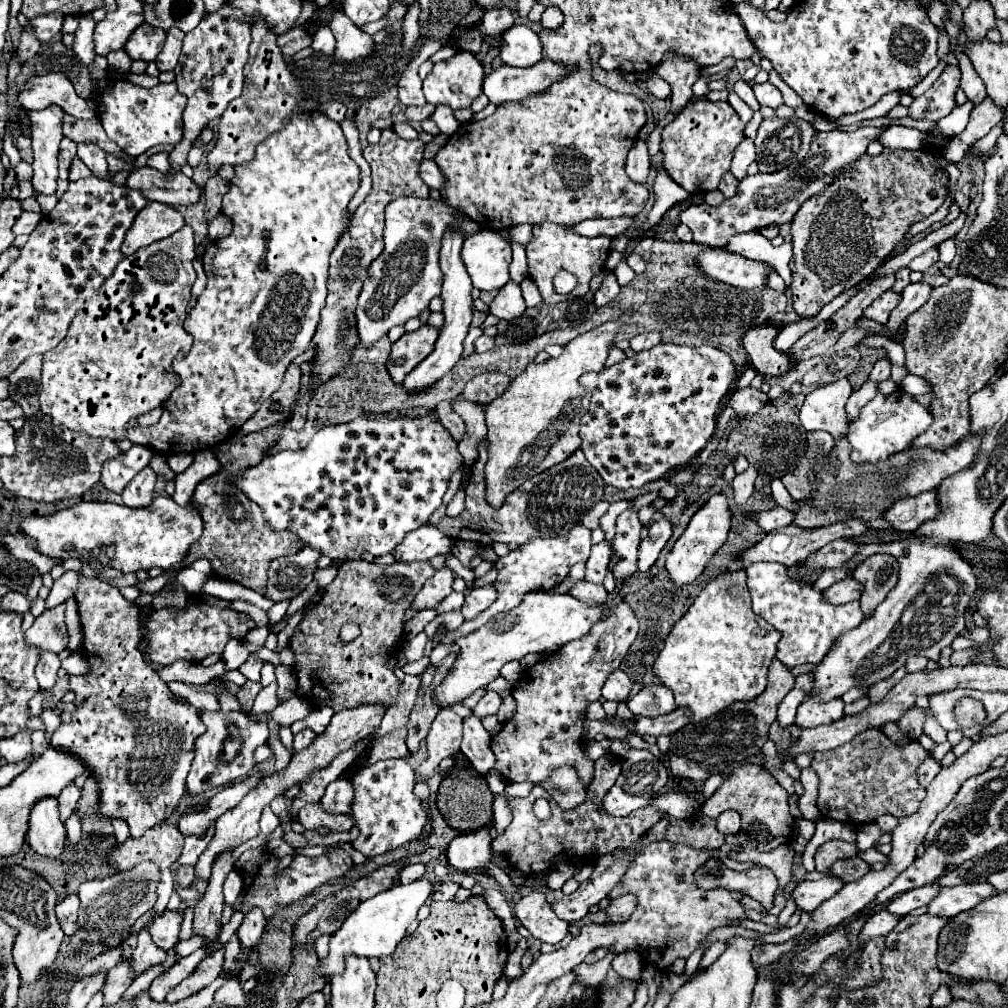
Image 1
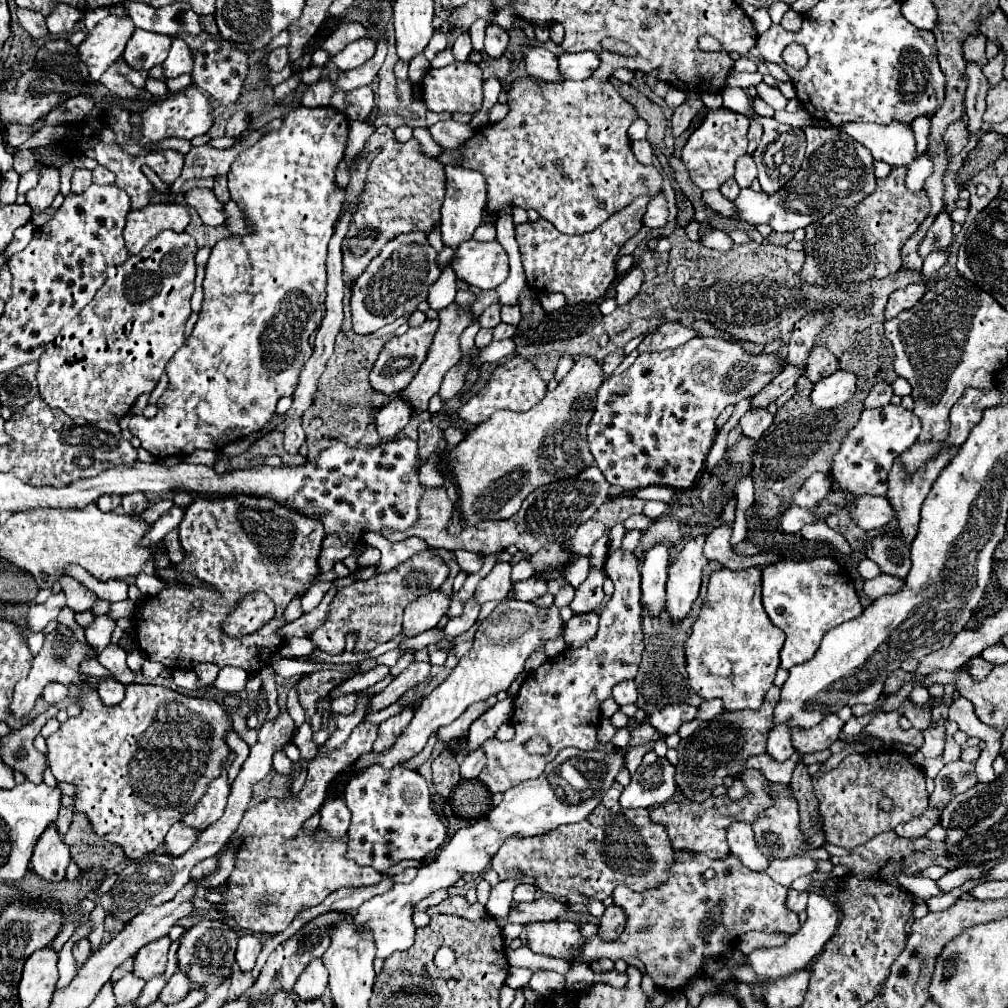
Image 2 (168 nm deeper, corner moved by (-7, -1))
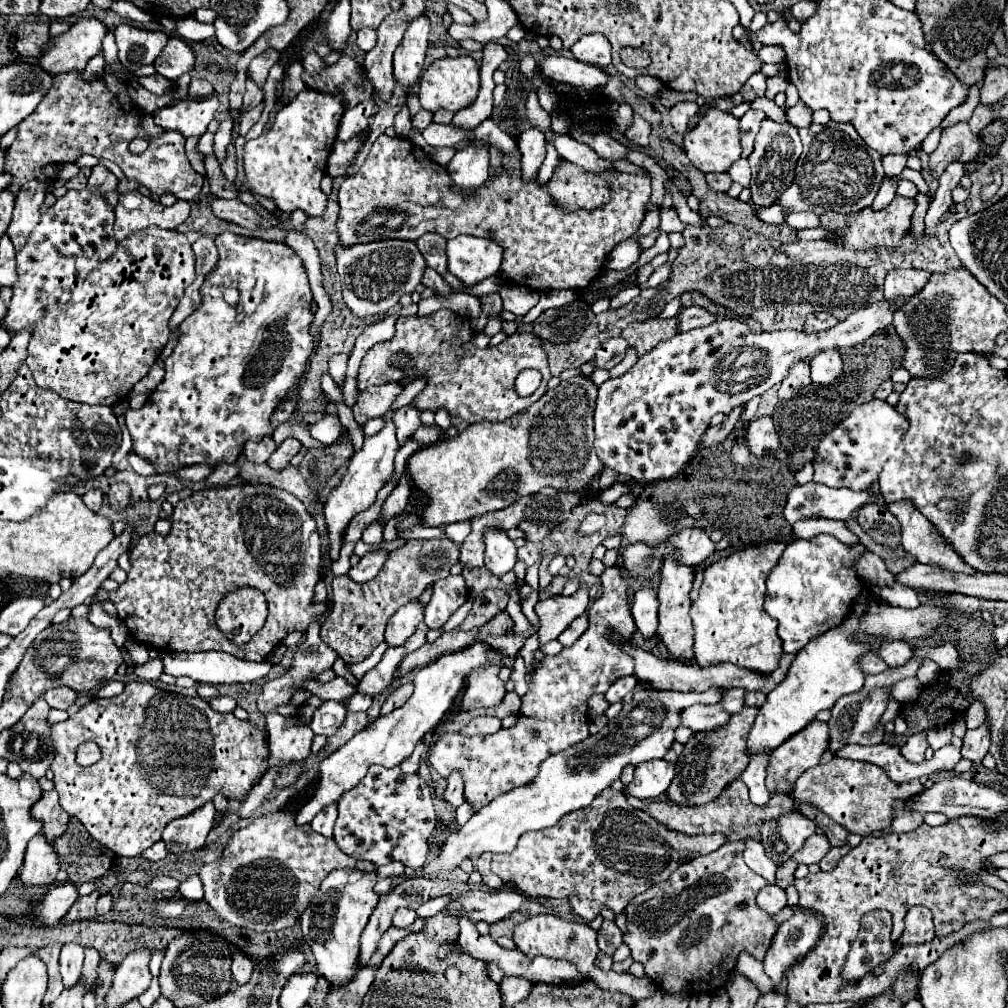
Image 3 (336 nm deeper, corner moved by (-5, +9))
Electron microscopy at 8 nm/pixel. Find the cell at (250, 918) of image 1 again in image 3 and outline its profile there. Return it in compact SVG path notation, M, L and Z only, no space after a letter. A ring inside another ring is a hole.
M242 951L232 953L232 975L238 981L238 985L242 985L244 981L250 981L252 969L254 969L254 959L252 957L248 957Z

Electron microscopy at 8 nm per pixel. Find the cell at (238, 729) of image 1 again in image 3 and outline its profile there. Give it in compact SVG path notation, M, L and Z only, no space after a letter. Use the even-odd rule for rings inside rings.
M208 801L200 809L184 817L172 819L162 833L162 839L166 841L170 853L182 855L202 849L212 829L212 817L214 817L214 803Z

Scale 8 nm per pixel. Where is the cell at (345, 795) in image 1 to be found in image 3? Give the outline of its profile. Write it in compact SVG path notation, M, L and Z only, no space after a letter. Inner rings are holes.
M332 803L332 805L324 807L322 813L318 813L318 815L312 819L312 829L314 829L316 833L322 833L322 835L326 835L326 837L332 837L332 829L334 829L336 817L338 817L338 805Z

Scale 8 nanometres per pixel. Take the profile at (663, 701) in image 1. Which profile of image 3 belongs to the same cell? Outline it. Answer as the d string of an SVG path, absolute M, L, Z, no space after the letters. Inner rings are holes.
M692 705L690 709L680 711L680 721L684 727L694 731L706 731L722 727L728 721L730 713L726 713L720 705Z

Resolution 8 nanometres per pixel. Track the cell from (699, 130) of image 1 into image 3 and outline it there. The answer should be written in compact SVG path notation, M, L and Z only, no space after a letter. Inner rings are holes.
M710 107L700 123L684 135L684 151L692 165L702 173L728 171L730 165L740 159L740 119L734 117L730 111Z

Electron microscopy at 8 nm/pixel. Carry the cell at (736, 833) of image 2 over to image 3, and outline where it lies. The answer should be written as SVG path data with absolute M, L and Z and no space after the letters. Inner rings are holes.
M746 837L742 841L744 841L744 861L752 867L752 871L760 873L770 883L776 883L776 863L766 855L762 843L752 837Z

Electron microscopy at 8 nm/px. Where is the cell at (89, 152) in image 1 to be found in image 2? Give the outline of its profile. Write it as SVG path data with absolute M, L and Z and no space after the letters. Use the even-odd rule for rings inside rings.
M98 165L92 173L94 173L94 179L92 181L96 185L112 185L116 181L116 175L112 171L108 171L106 167L102 167L102 165Z

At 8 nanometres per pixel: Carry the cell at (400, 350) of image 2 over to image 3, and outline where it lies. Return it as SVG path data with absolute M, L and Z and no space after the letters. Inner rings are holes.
M440 309L434 313L434 317L400 317L396 321L394 337L390 341L376 343L362 359L358 387L366 389L370 385L416 379L426 373L428 385L420 393L420 401L414 401L414 405L420 411L436 411L438 407L446 407L450 415L468 423L484 419L504 421L514 413L528 409L542 397L550 371L540 337L534 333L514 333L494 349L476 349L470 343L470 337L470 319L450 309ZM524 369L536 369L542 373L542 383L530 397L520 397L514 391L514 381Z

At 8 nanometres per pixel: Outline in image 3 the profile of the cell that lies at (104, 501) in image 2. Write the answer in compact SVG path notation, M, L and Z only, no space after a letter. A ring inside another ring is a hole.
M92 489L92 491L84 493L82 499L84 499L84 503L86 503L88 507L92 507L94 511L98 511L100 505L102 505L102 501L104 501L104 493L102 493L100 489Z

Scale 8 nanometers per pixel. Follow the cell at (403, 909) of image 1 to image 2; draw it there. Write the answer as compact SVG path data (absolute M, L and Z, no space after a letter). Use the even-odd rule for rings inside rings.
M650 721L640 723L632 731L632 739L626 747L614 747L610 755L606 751L580 751L580 749L562 749L554 761L546 765L546 771L532 781L520 783L518 787L504 793L502 803L496 809L490 809L488 815L458 829L450 841L446 841L438 853L438 857L430 865L422 865L416 879L410 883L398 883L390 891L372 897L362 903L358 913L354 915L354 923L358 927L368 925L374 933L376 957L386 959L394 951L406 951L414 943L414 903L428 897L438 889L450 889L460 875L464 873L482 873L498 847L506 841L506 837L536 837L554 831L566 823L578 823L586 819L600 803L602 795L616 781L616 775L624 767L624 759L630 747L638 747L644 743L656 743L664 735L650 725Z

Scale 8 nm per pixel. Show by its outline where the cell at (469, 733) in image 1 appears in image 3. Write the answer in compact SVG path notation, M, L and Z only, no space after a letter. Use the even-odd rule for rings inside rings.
M454 771L454 773L448 777L448 787L446 787L444 799L446 799L454 809L464 803L464 781L462 781L460 771Z

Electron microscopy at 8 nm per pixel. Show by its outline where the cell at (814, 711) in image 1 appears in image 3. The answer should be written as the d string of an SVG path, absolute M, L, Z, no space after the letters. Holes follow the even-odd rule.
M812 721L808 725L808 729L802 729L800 733L788 737L788 741L784 741L780 747L776 747L770 755L770 765L768 765L768 777L766 777L766 785L770 789L770 793L780 791L780 793L790 793L794 789L796 779L810 767L820 763L822 753L828 749L830 743L830 731L828 731L828 723L824 721Z

